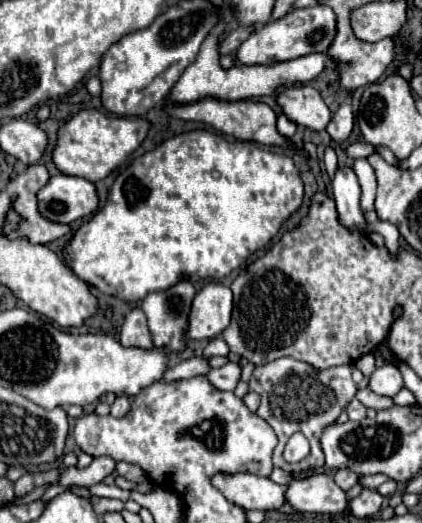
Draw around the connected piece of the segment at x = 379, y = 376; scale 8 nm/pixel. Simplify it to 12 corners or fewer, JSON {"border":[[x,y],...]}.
{"border":[[394,364],[370,374],[368,388],[380,396],[396,396],[402,374]]}

